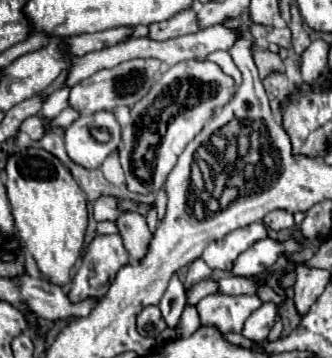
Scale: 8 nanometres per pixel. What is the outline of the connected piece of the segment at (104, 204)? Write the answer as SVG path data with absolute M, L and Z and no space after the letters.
M102 195L94 201L94 219L96 221L116 221L122 211L118 209L118 199L112 195Z

